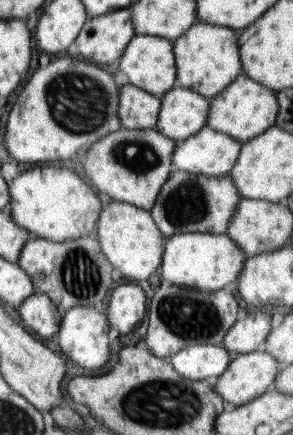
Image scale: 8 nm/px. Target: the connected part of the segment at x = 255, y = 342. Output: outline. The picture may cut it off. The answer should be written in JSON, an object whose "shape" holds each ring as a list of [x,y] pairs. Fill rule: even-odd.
{"shape":[[[246,314],[228,330],[221,344],[235,360],[244,355],[262,349],[268,334],[272,332],[271,314]]]}

